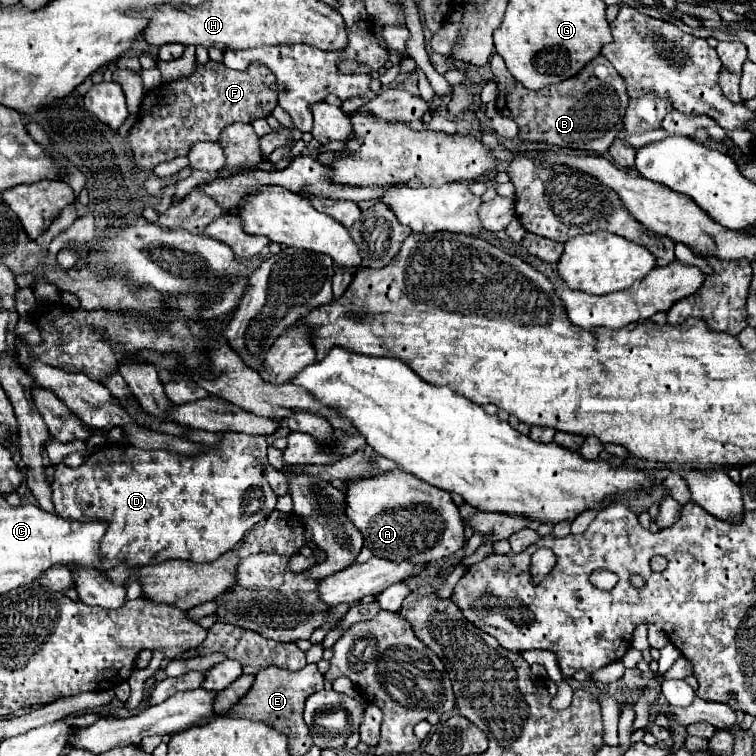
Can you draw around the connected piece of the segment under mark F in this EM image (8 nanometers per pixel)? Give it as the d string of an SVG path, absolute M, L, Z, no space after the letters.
M208 60L208 64L196 64L190 76L178 78L168 84L160 84L144 94L140 104L138 122L128 132L128 142L134 152L136 166L144 172L152 172L158 164L170 162L178 156L188 156L196 142L218 142L222 128L234 122L250 123L268 118L278 106L276 76L268 66L252 62L246 70L230 70L222 62Z

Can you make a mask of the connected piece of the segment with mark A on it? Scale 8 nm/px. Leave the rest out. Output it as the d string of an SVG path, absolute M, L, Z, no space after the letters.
M392 470L378 478L350 480L344 494L346 516L362 534L364 546L378 558L428 564L452 556L466 542L464 522L450 494L418 480L408 472Z

